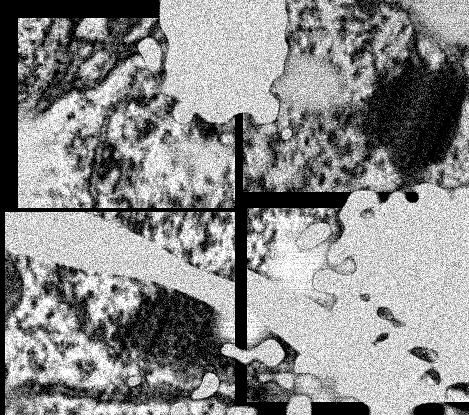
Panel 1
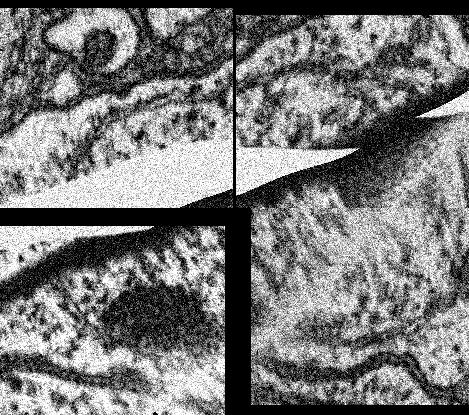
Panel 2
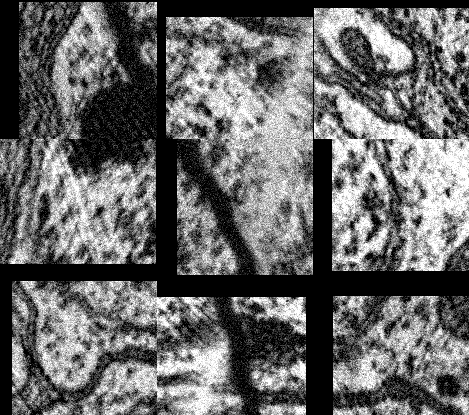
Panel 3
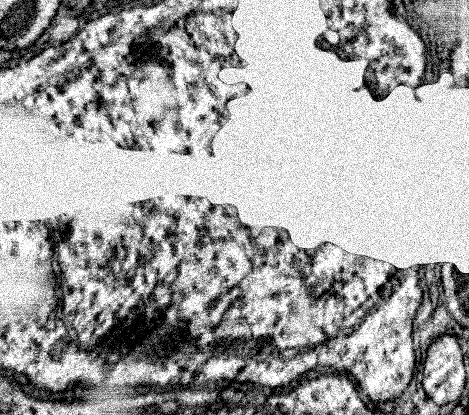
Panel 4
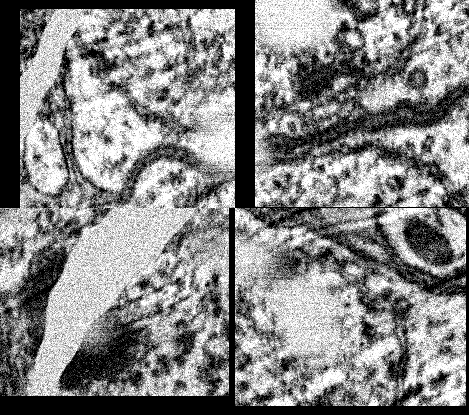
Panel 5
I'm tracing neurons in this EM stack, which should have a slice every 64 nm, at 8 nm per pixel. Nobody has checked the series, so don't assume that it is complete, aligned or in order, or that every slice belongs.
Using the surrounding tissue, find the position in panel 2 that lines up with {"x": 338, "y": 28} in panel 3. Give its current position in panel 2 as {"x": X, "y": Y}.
{"x": 113, "y": 41}

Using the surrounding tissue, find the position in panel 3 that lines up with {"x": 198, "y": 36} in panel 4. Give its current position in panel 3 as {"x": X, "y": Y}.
{"x": 212, "y": 65}

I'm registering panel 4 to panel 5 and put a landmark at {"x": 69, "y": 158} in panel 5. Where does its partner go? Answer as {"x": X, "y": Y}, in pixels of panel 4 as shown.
{"x": 417, "y": 366}

